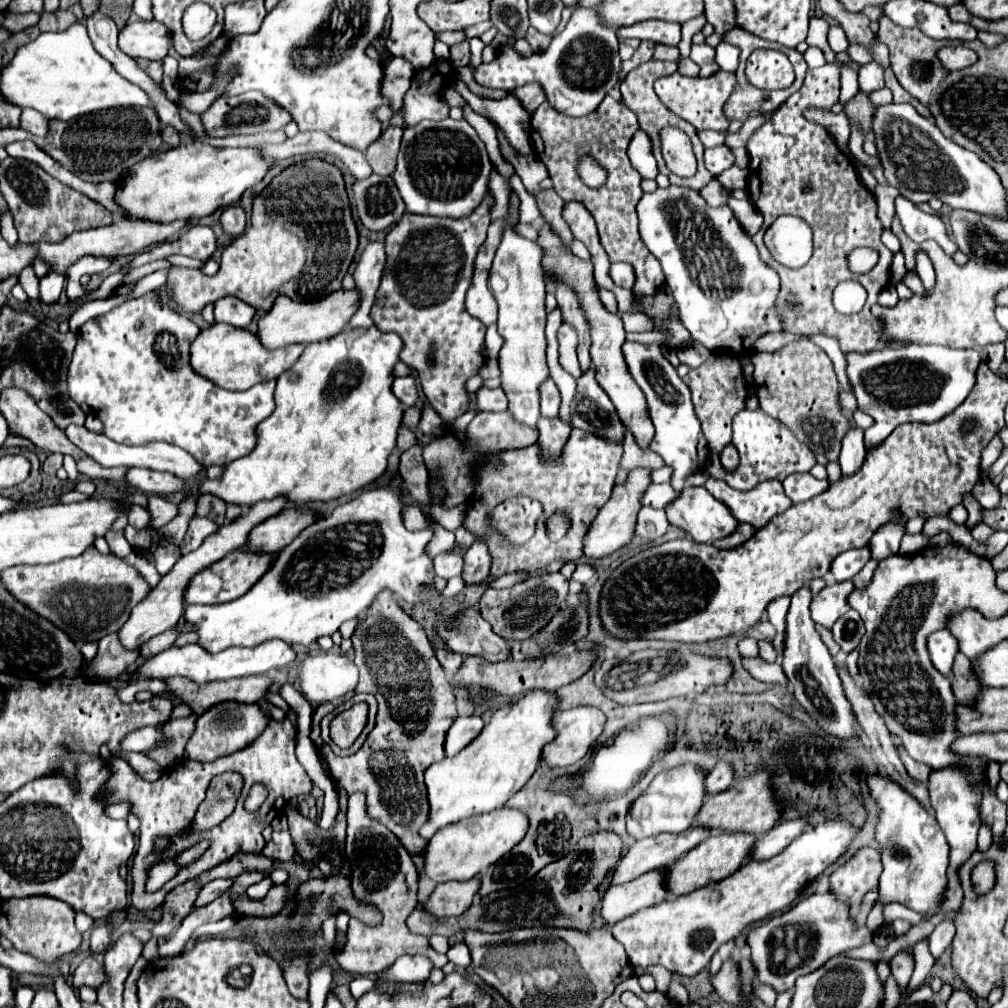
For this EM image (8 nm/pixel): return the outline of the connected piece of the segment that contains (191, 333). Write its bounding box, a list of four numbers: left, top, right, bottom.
[67,294,275,466]

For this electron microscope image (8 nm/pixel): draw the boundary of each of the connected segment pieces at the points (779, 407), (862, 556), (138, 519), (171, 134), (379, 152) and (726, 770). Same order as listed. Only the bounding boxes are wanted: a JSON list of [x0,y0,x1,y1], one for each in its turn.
[[755,340,853,462],[831,548,869,582],[129,504,151,530],[161,126,181,148],[365,126,403,176],[705,760,735,794]]

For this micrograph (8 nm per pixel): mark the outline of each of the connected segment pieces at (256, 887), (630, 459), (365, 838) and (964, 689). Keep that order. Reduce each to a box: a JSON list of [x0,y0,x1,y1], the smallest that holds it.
[[247,876,273,900],[621,428,663,472],[337,792,447,974],[953,652,979,702]]

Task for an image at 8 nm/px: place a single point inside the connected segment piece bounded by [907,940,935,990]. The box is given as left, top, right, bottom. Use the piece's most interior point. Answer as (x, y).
(923, 960)

